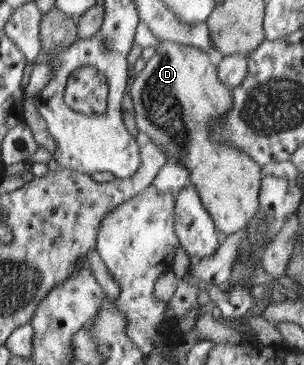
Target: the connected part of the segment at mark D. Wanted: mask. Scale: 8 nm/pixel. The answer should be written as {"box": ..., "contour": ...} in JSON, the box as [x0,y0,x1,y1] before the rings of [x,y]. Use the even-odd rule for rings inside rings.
{"box":[131,39,262,235],"contour":[[[157,39],[155,54],[145,63],[141,73],[135,76],[131,85],[135,123],[137,130],[149,136],[149,140],[159,145],[167,160],[174,160],[189,171],[189,183],[195,187],[203,207],[213,218],[215,228],[221,235],[229,235],[246,228],[259,206],[262,167],[233,144],[213,142],[210,139],[212,128],[218,125],[233,108],[232,91],[221,84],[217,67],[211,62],[205,50],[192,45],[179,44],[167,39]]]}

